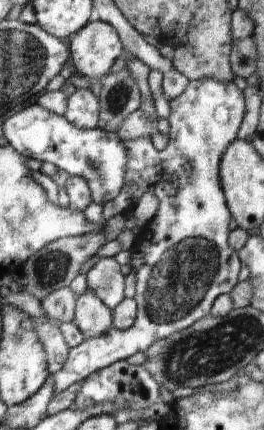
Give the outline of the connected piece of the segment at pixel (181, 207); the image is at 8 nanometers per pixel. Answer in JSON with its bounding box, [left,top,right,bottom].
[57,77,246,393]

